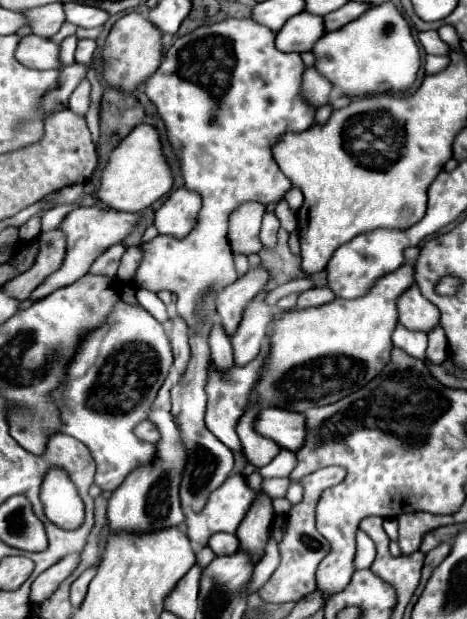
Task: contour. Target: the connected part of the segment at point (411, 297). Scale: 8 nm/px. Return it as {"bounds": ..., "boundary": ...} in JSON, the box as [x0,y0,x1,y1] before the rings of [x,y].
{"bounds":[397,284,439,332],"boundary":[[[413,284],[397,298],[397,312],[399,322],[409,330],[429,332],[433,326],[439,324],[437,308],[419,292],[419,286]]]}

